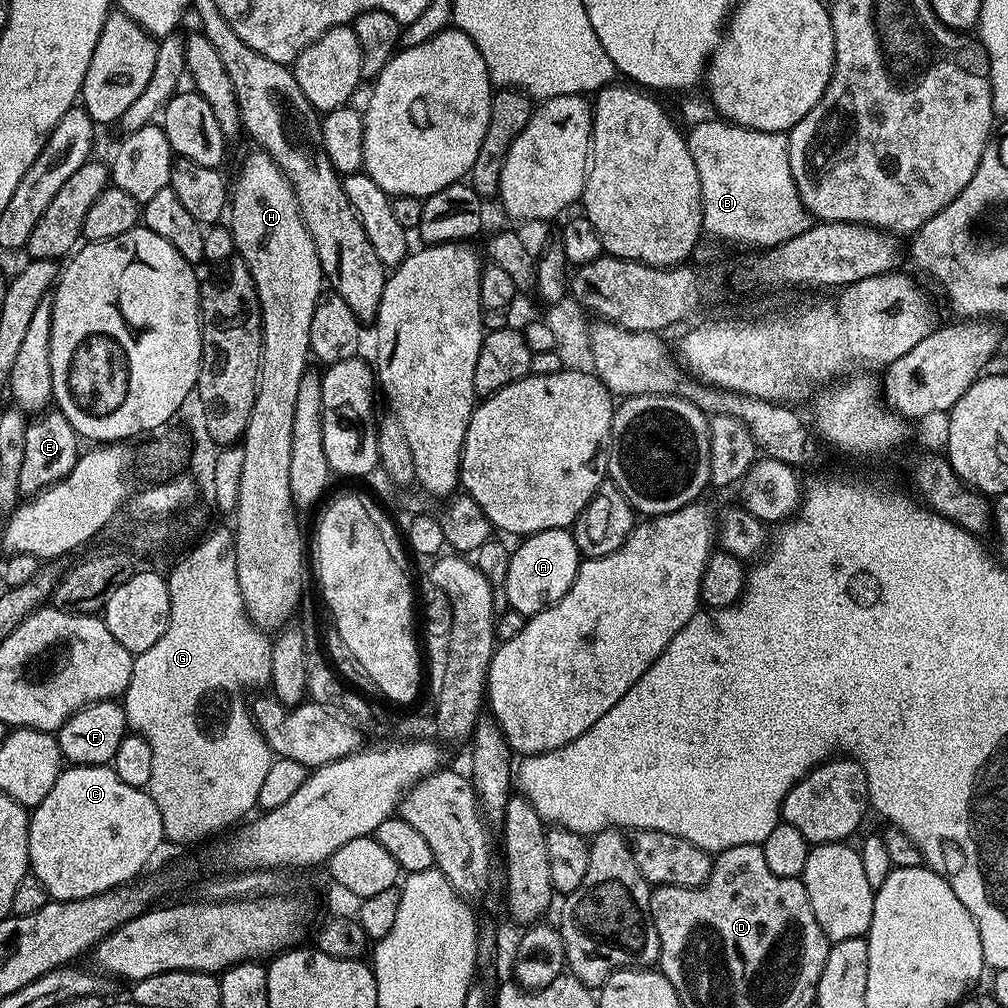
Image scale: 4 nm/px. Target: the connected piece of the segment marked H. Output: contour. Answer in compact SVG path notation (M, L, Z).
M253 152L230 192L232 237L239 259L244 260L252 272L260 299L260 322L264 329L264 346L260 350L260 379L256 386L254 406L250 410L250 422L242 437L245 457L234 511L234 535L238 586L242 590L244 609L257 628L269 630L268 628L283 629L283 624L295 614L296 607L304 596L306 536L304 540L300 533L300 524L296 521L298 509L292 502L290 492L290 442L294 434L294 406L298 399L298 382L302 380L302 374L306 370L304 362L310 358L311 318L314 315L315 300L326 288L326 277L320 265L318 250L314 246L314 238L304 225L290 182L265 152Z

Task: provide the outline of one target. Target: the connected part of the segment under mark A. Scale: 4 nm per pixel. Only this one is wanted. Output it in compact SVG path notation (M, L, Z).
M566 528L534 532L517 544L520 545L511 549L510 570L503 587L508 595L508 606L527 618L564 597L566 590L572 588L582 557L575 535Z

